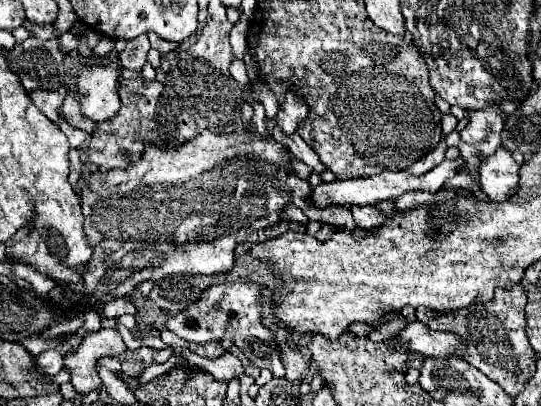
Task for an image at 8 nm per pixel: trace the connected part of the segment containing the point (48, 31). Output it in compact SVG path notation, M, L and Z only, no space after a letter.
M25 20L23 26L30 31L30 33L34 37L40 37L42 41L46 41L46 39L52 39L54 35L54 25L53 24L46 24L46 25L34 25L30 23L28 20Z

